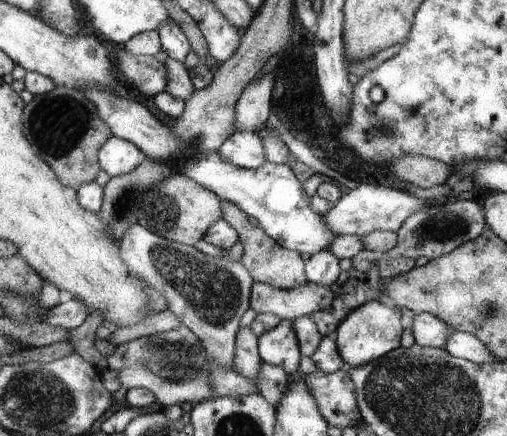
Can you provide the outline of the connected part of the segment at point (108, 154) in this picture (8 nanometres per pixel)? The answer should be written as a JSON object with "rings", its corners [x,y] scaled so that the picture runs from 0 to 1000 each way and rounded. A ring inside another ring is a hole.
{"rings":[[[223,310],[203,330],[193,367],[199,385],[225,408],[262,394],[286,358],[260,326]]]}

